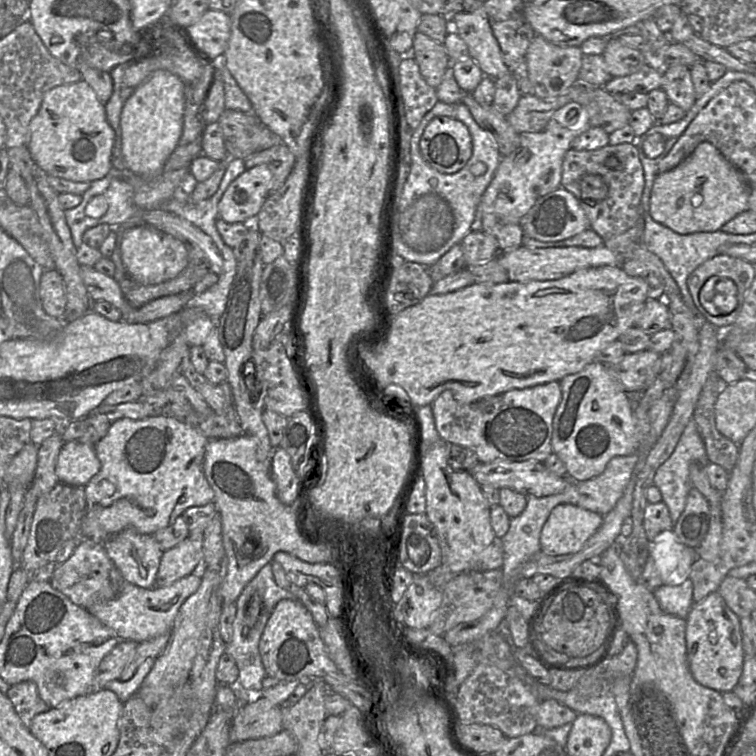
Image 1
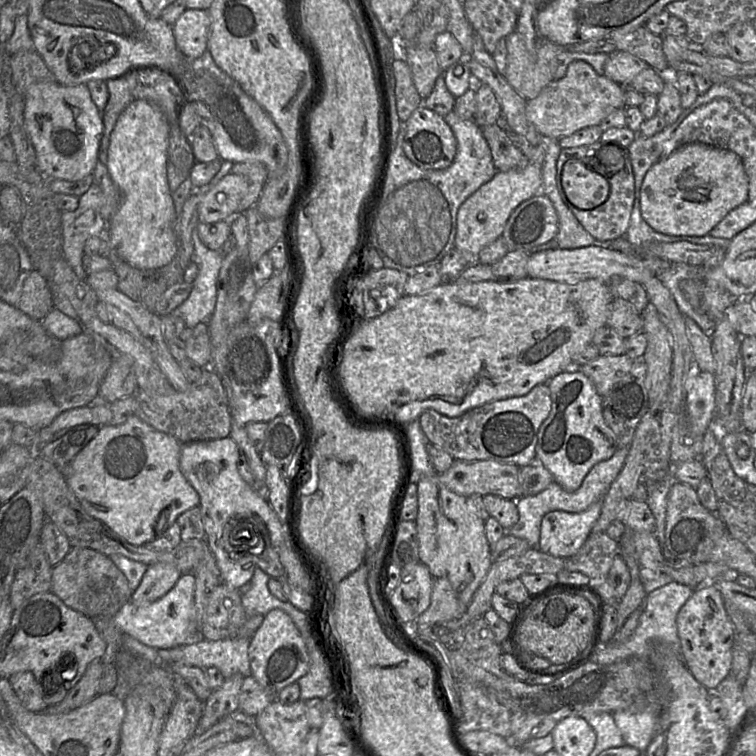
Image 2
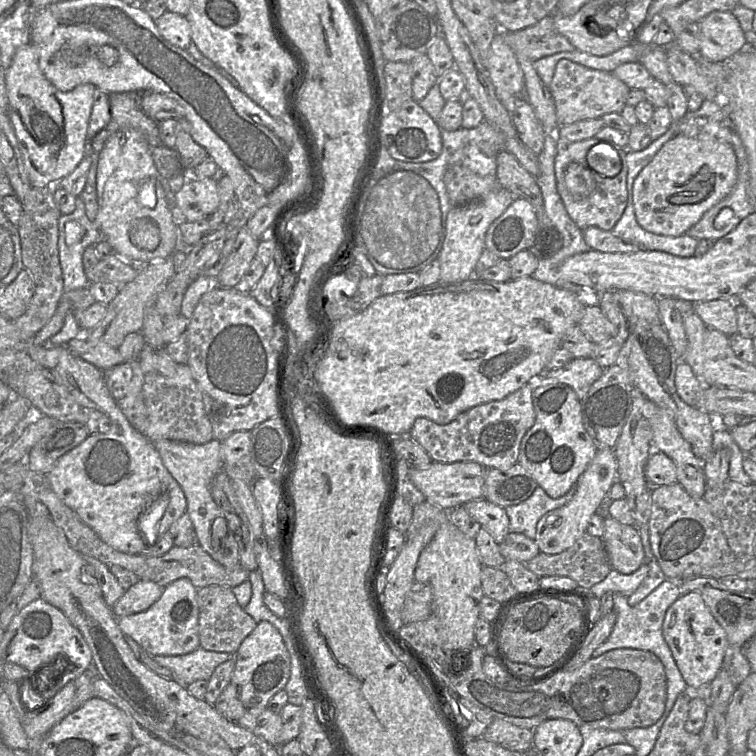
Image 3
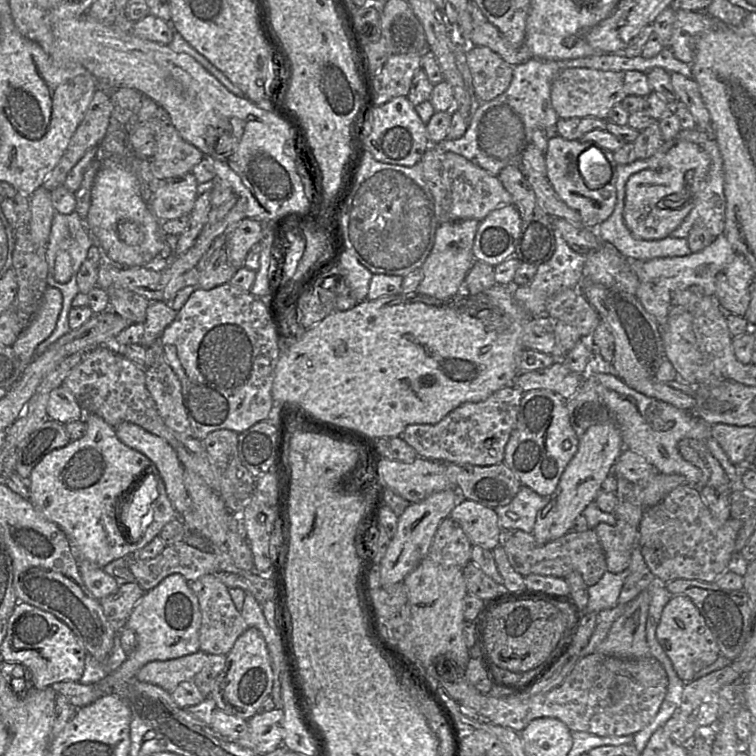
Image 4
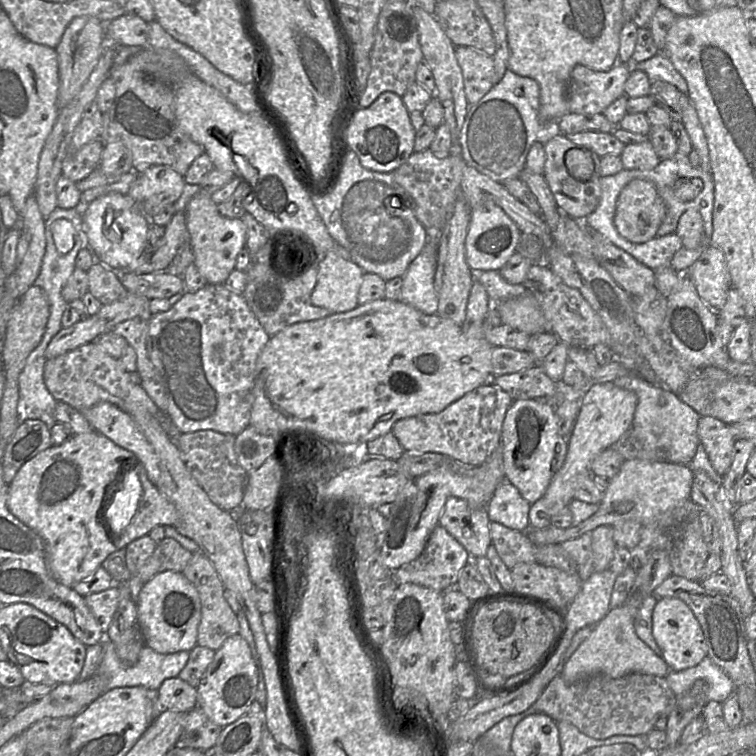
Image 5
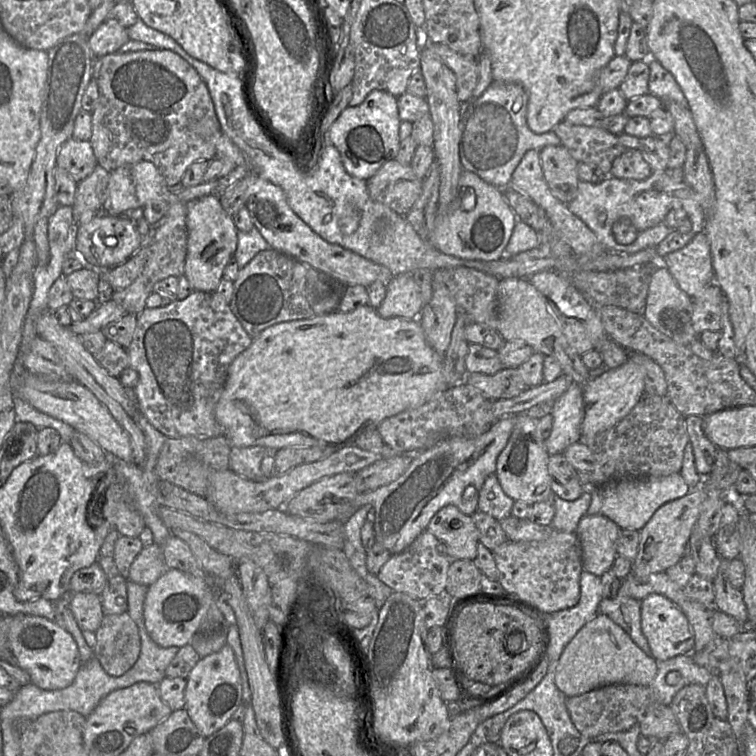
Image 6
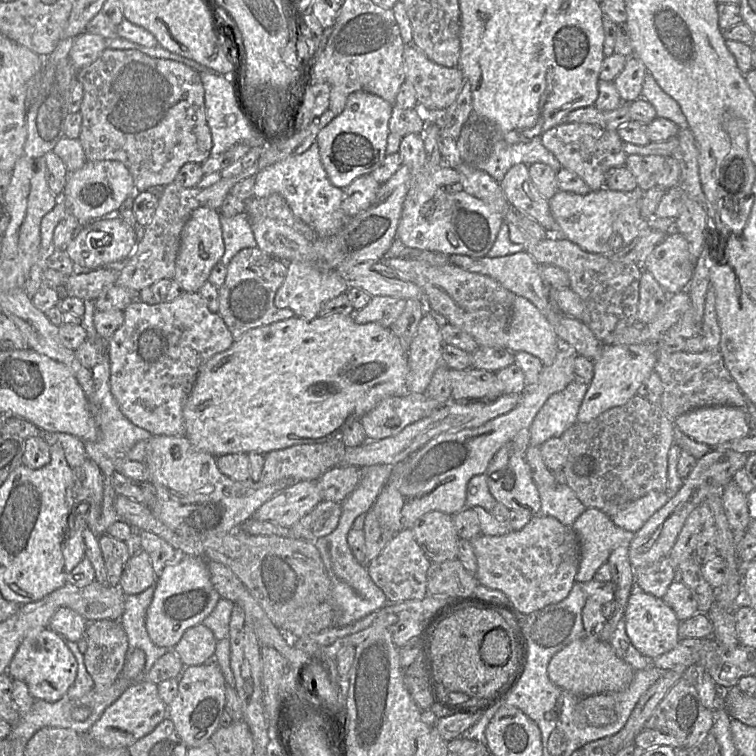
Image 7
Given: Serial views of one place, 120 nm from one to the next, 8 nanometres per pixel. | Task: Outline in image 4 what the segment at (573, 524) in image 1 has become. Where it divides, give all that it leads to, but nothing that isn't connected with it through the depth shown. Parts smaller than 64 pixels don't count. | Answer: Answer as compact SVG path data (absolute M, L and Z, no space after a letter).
M613 422L590 426L579 436L575 455L564 469L549 502L536 516L532 534L539 544L546 544L567 534L585 507L595 502L602 490L602 482L612 474L614 463L621 453L622 442L620 430Z

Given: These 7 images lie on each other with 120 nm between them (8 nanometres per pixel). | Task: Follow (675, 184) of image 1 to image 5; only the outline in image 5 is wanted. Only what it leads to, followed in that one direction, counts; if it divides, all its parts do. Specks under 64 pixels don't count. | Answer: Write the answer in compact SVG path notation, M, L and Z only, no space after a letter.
M633 179L617 200L614 225L618 233L633 243L645 243L657 236L666 207L655 185L644 179Z

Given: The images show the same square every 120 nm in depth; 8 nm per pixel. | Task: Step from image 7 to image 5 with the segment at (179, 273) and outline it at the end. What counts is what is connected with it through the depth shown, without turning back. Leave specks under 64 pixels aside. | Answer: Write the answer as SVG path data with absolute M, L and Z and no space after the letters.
M200 189L185 207L186 226L194 254L193 264L208 284L223 284L235 270L236 257L245 247L246 225L241 219L223 217L205 190Z

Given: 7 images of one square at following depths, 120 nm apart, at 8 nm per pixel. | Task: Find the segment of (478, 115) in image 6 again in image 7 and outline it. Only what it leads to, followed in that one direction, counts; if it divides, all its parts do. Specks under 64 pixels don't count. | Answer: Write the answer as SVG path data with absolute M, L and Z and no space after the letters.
M472 114L463 126L457 139L457 149L462 162L485 172L498 182L503 180L505 174L512 166L519 163L527 165L544 163L555 172L562 168L559 161L543 146L541 141L516 144L507 143L490 123Z

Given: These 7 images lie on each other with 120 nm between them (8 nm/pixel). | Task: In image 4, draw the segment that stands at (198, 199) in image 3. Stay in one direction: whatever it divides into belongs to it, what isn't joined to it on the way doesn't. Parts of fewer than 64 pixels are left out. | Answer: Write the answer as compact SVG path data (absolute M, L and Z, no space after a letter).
M191 172L163 179L147 201L148 206L159 221L189 216L198 197L198 185Z

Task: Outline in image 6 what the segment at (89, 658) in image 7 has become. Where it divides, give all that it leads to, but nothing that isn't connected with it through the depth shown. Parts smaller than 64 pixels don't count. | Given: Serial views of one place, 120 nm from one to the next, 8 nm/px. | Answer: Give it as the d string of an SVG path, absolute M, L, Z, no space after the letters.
M127 612L104 615L95 636L93 655L108 675L121 676L137 661L141 650L139 630Z

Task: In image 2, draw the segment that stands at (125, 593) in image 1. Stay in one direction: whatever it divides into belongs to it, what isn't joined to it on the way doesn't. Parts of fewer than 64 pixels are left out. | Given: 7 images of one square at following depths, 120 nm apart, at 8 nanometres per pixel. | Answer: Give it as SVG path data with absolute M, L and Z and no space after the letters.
M194 573L183 574L176 585L157 601L145 606L127 602L112 616L115 626L123 635L131 636L157 651L197 643L203 637L197 625L195 582Z

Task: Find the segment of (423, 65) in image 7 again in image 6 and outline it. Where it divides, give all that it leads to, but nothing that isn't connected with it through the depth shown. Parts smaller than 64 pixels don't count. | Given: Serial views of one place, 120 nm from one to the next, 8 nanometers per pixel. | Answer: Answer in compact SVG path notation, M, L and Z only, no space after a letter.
M427 43L443 63L452 70L456 78L457 98L466 103L472 98L473 90L478 81L477 58L465 57L440 43Z

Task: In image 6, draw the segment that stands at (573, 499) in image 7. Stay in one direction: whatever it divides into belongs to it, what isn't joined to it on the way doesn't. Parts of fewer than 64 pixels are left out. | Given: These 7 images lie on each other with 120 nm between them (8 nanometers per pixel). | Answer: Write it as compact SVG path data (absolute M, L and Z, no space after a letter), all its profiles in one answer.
M584 491L579 498L572 501L561 499L552 493L552 500L555 513L551 527L555 530L576 533L579 520L586 515L591 505L591 493Z

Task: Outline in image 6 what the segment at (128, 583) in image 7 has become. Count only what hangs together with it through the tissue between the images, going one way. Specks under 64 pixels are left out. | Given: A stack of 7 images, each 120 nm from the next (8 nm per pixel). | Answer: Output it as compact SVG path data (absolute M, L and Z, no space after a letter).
M156 543L143 547L132 562L128 580L149 587L165 572L161 547Z

